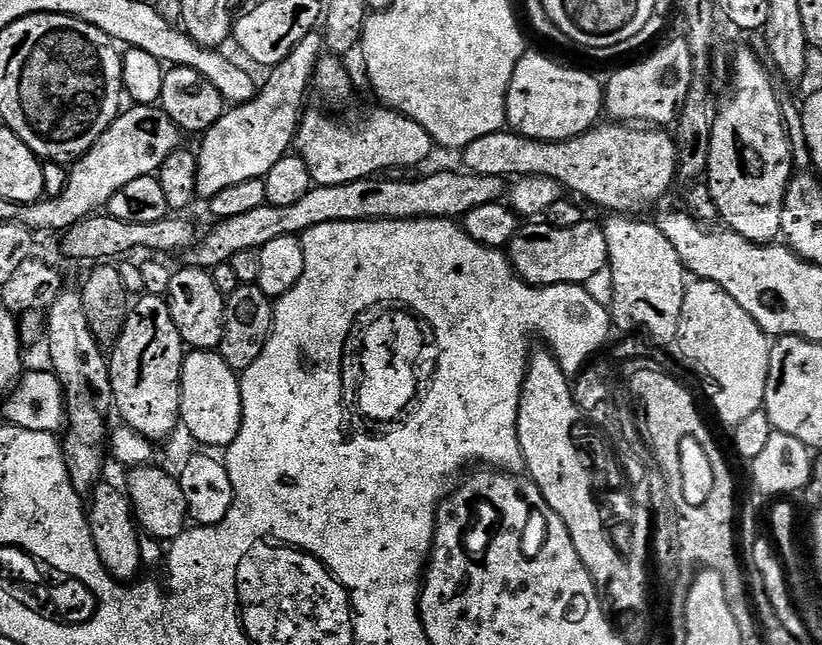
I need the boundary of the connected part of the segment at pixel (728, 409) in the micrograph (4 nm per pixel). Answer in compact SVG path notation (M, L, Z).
M693 279L685 287L676 344L681 354L708 379L708 392L722 423L734 426L763 409L772 353L770 337L722 286Z

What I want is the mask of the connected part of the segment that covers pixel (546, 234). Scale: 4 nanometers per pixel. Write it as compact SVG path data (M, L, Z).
M588 218L570 230L555 228L546 222L525 223L508 243L506 255L514 271L534 288L555 284L584 285L594 278L594 274L605 271L610 264L603 227L599 223L591 224Z

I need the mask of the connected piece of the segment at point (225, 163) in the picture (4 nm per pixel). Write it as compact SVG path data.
M319 31L306 34L298 46L282 63L267 73L268 81L263 81L255 98L245 104L229 107L214 122L209 132L203 133L204 140L196 152L198 180L196 195L207 202L214 194L222 194L229 186L239 186L242 182L263 180L281 158L289 155L293 147L300 118L305 111L304 95L313 87L316 63L325 55L324 37Z

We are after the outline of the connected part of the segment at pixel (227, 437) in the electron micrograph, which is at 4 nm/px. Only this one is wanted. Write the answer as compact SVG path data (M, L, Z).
M192 350L184 357L182 366L182 378L180 379L180 424L200 444L205 444L205 449L227 450L238 438L238 430L242 426L242 390L240 389L240 377L220 357L216 350Z

